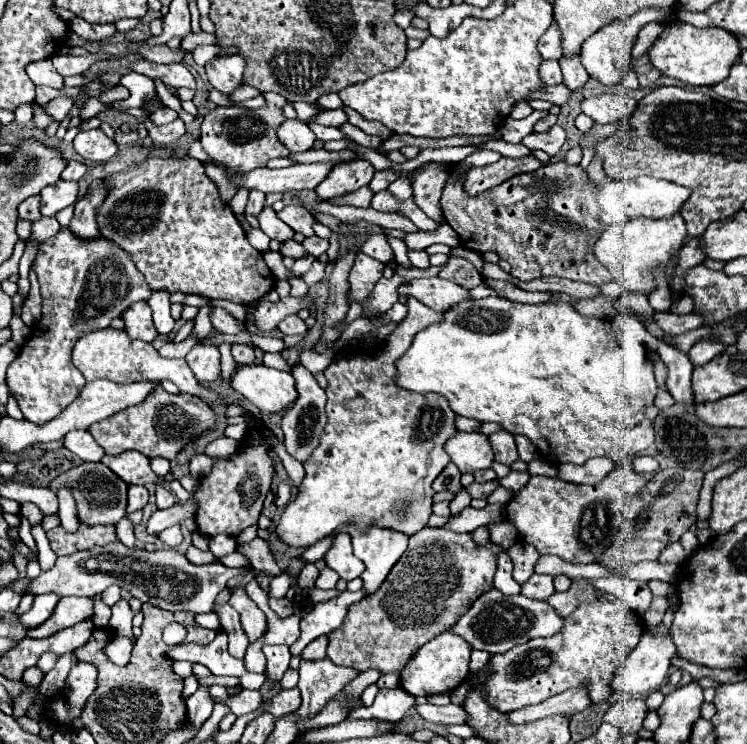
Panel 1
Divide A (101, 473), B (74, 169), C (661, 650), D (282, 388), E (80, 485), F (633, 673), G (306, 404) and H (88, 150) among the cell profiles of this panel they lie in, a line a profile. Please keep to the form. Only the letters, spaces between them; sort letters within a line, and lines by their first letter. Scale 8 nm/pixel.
A E
B
C F
D
G
H

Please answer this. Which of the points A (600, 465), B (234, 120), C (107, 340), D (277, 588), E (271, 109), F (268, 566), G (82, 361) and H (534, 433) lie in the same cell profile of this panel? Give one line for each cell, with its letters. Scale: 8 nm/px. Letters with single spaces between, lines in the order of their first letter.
A
B E
C G
D
F
H

